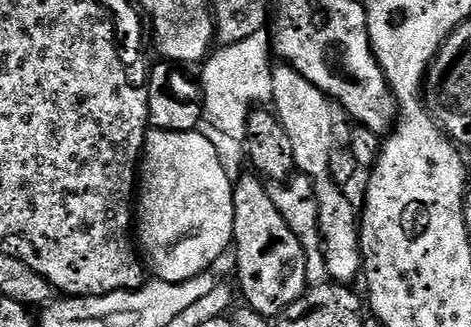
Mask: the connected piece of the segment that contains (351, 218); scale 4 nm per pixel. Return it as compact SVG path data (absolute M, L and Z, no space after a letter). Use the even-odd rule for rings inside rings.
M281 62L272 69L273 96L277 117L291 138L291 150L295 150L296 171L313 181L316 189L318 222L321 239L331 240L331 236L341 236L341 276L336 283L352 285L353 279L363 272L361 258L361 234L359 231L359 208L341 193L341 188L329 177L329 167L333 164L333 108L328 96L321 92L303 74L299 74L288 64Z

